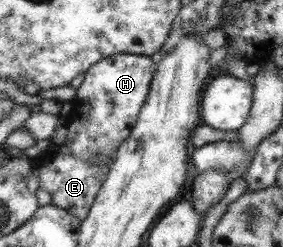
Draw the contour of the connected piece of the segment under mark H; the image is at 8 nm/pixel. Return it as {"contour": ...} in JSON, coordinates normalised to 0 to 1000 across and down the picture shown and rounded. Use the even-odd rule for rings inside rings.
{"contour":[[[481,219],[385,223],[314,267],[286,340],[265,364],[261,409],[237,421],[226,453],[230,498],[223,506],[237,518],[237,538],[223,587],[237,587],[237,603],[258,636],[300,652],[307,668],[336,668],[336,676],[357,668],[364,652],[378,652],[385,664],[399,656],[399,644],[389,640],[403,640],[428,571],[456,551],[481,494],[484,462],[512,417],[541,291],[548,291],[548,255],[534,247],[530,231]]]}

